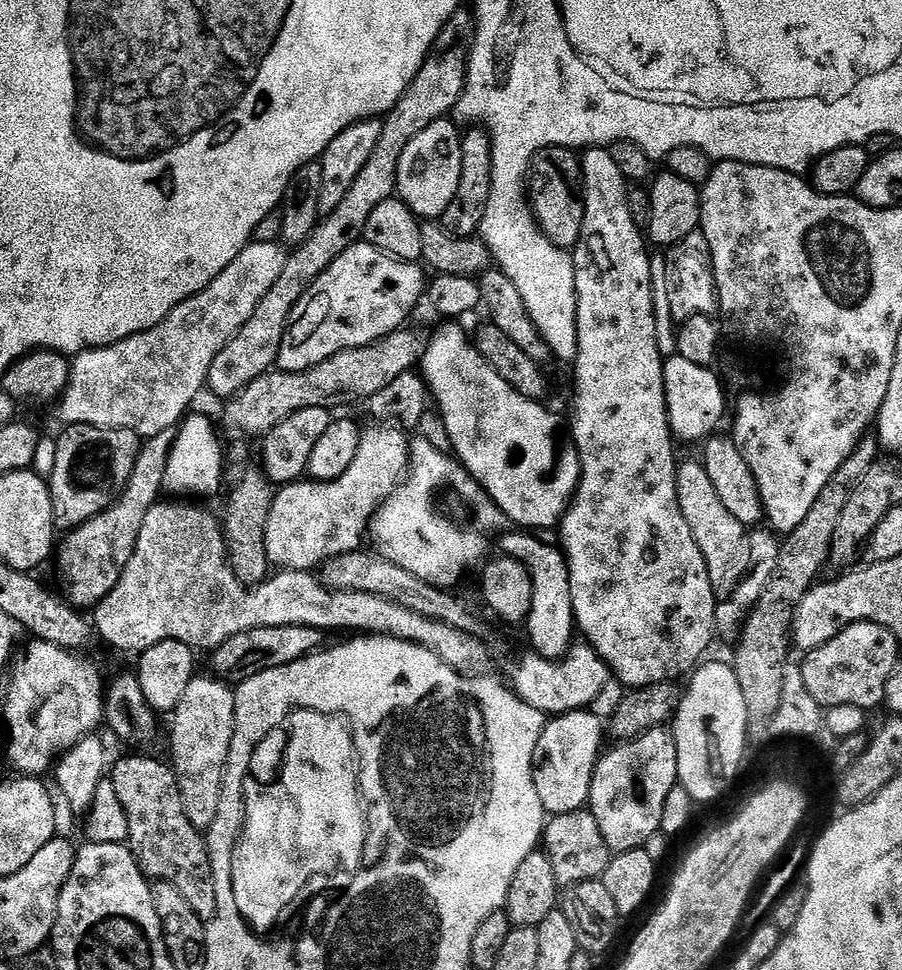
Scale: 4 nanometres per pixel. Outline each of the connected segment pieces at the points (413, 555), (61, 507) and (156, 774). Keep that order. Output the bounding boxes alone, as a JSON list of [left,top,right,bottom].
[[370,438,506,590],[50,424,142,530],[110,756,218,922]]

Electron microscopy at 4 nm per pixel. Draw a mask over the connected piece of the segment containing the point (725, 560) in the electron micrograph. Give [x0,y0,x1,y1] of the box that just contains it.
[676,459,746,586]

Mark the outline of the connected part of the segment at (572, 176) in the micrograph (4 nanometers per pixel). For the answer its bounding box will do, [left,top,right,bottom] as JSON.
[526,148,584,250]

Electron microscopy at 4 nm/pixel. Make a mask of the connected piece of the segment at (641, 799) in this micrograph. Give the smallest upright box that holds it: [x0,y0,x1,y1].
[588,728,678,854]

